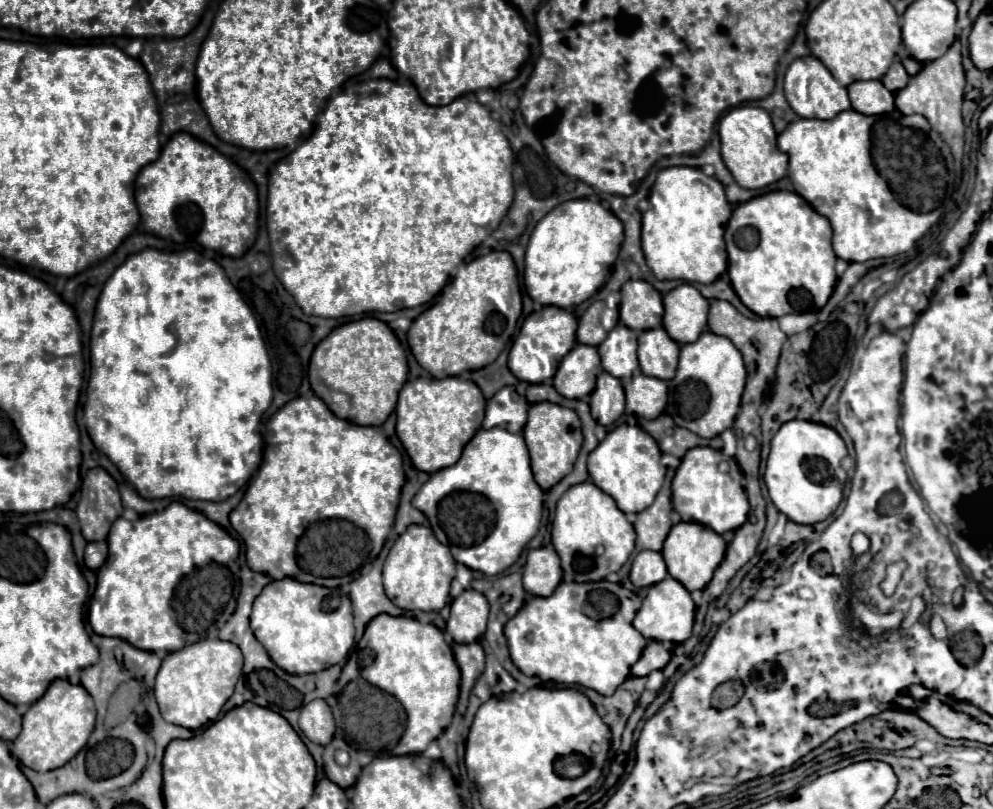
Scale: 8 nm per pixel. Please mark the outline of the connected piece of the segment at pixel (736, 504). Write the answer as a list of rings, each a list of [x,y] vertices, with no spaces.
[[[708,446],[692,448],[682,458],[682,464],[672,480],[674,510],[680,512],[684,522],[704,524],[718,534],[736,530],[746,522],[746,514],[748,514],[748,500],[740,480],[742,480],[742,472],[734,458]]]

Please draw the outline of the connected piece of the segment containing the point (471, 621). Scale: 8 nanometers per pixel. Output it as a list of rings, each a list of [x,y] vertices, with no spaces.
[[[464,590],[450,604],[450,618],[446,622],[448,634],[454,642],[470,644],[476,642],[488,622],[488,600],[476,590]]]

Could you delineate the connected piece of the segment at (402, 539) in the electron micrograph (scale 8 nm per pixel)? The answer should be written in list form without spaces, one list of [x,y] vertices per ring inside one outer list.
[[[412,524],[398,536],[384,562],[384,590],[386,596],[402,610],[442,610],[450,600],[450,582],[456,574],[456,565],[450,550],[436,540],[428,526]]]

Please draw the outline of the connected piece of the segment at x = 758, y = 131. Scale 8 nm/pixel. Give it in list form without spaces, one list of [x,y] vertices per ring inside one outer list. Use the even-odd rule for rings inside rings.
[[[736,106],[726,112],[718,124],[722,142],[722,160],[730,174],[744,188],[762,188],[778,182],[788,170],[788,156],[776,146],[776,132],[770,114],[758,106]]]

